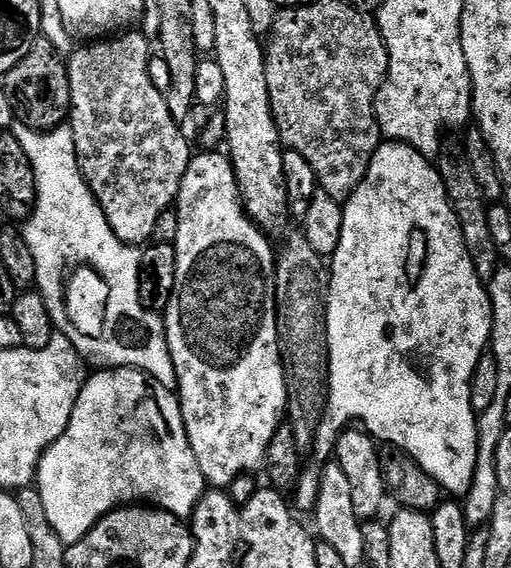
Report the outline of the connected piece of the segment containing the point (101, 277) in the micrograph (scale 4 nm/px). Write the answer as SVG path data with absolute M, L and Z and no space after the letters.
M68 124L48 131L22 128L19 137L27 143L37 188L37 201L33 213L24 222L23 232L27 247L31 247L31 255L35 255L36 288L47 303L54 330L72 343L82 361L90 366L97 365L93 367L98 370L139 369L154 377L163 387L176 390L177 372L167 347L165 318L143 307L139 299L141 253L132 245L124 245L111 231L107 215L103 215L95 195L79 171L72 129Z

